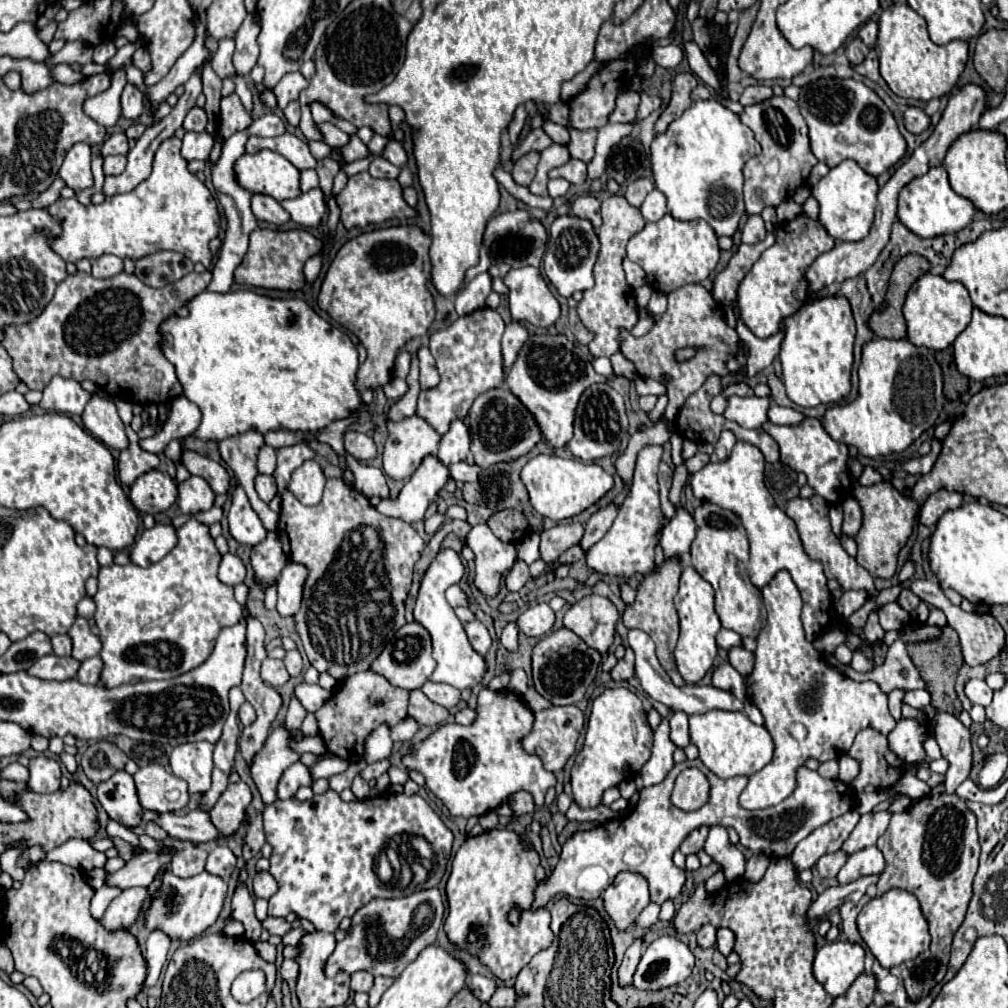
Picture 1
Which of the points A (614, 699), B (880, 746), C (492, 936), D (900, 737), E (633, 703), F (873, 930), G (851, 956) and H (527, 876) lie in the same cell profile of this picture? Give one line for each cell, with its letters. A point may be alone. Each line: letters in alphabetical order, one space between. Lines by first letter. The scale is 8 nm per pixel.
A E
B
C H
D
F
G

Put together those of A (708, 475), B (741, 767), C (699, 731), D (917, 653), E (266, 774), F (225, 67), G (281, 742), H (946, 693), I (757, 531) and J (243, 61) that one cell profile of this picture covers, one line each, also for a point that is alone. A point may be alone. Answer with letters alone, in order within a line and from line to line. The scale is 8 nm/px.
A I
B C
D H
E G
F
J

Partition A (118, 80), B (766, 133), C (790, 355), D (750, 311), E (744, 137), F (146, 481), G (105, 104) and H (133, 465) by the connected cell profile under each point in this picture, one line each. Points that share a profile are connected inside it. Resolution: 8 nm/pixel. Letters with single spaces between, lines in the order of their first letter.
A G
B
C
D
E
F
H

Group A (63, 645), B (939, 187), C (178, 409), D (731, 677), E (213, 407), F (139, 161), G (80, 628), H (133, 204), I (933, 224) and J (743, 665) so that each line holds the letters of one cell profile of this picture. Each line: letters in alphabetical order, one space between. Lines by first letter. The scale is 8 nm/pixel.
A
B I
C
D
E
F
G
H
J

